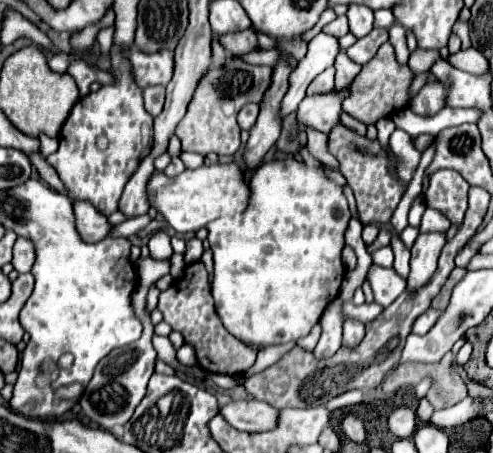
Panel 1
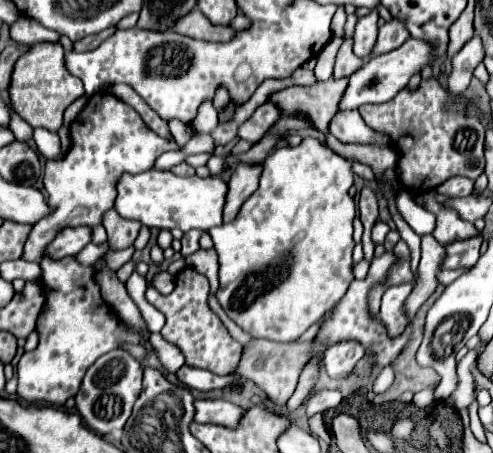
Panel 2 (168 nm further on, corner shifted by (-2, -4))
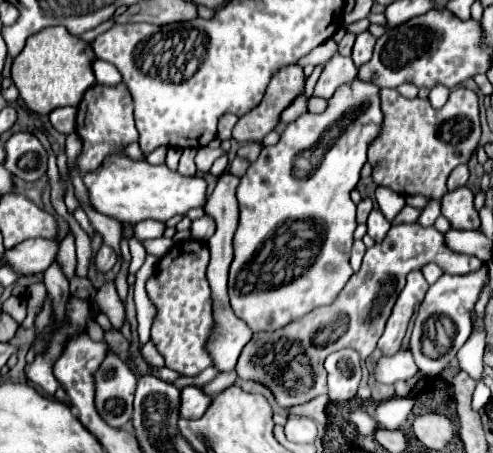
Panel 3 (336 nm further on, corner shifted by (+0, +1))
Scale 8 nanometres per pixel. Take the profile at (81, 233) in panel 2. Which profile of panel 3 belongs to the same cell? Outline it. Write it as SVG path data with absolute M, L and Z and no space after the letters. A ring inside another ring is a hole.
M28 239L6 251L6 259L18 273L36 275L46 271L60 249L60 239Z

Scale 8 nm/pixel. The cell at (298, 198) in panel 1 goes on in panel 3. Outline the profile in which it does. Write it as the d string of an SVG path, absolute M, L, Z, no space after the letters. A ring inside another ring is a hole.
M354 79L334 93L324 113L306 113L286 125L280 141L272 147L264 147L258 161L254 161L242 175L236 191L240 203L240 223L234 233L234 261L228 275L228 297L234 315L246 321L252 331L282 329L290 321L296 321L322 305L330 305L344 289L352 275L348 259L352 233L356 229L356 203L350 199L350 191L360 179L360 169L366 163L366 149L380 133L380 123L382 111L378 87Z

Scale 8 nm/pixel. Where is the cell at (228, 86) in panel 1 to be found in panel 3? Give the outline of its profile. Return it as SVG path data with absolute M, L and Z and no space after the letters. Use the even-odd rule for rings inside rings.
M338 53L332 57L332 61L326 63L316 87L314 87L314 97L324 97L330 99L338 85L346 85L346 81L352 81L356 77L358 69L350 57L340 57Z

